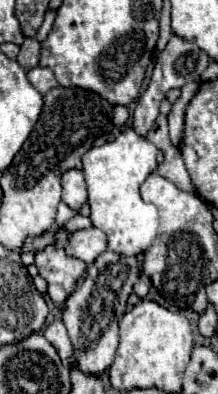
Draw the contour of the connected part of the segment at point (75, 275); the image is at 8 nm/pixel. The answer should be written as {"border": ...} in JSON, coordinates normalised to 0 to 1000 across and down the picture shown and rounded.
{"border":[[[257,576],[248,586],[248,617],[211,632],[165,642],[156,673],[174,678],[174,693],[220,718],[220,749],[257,779],[294,779],[294,764],[321,754],[321,744],[349,728],[349,713],[385,698],[394,668],[303,647],[321,586],[303,576]]]}

